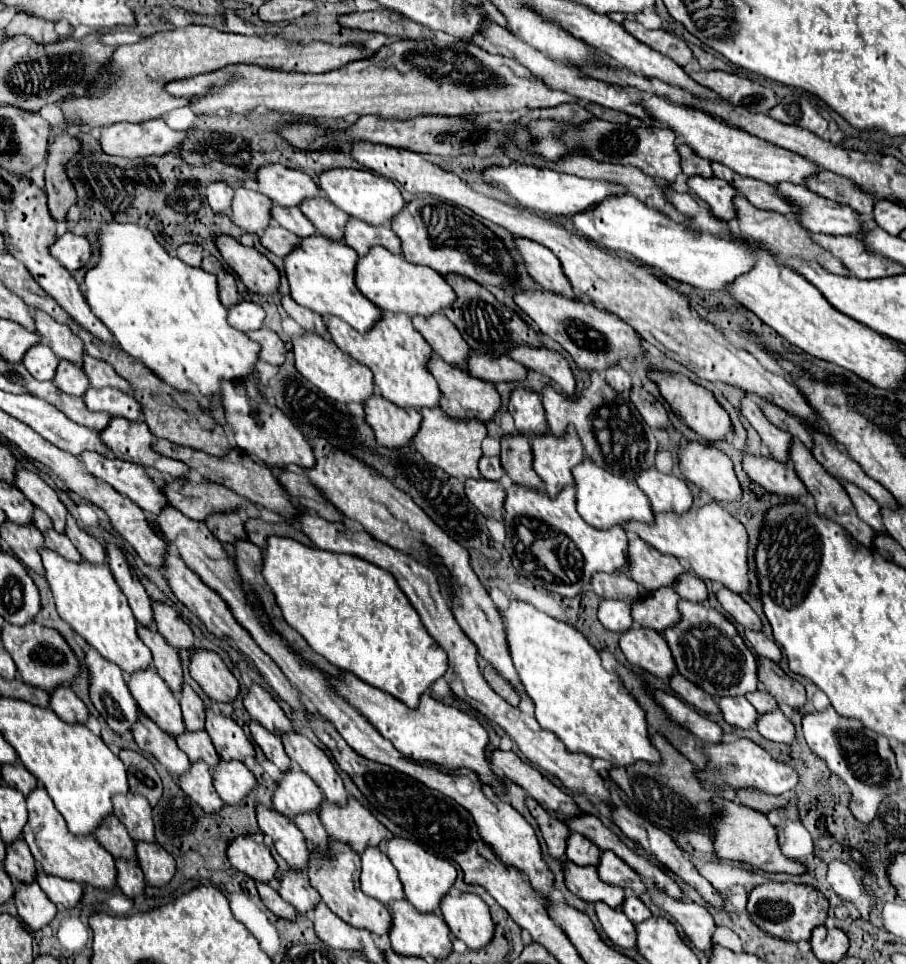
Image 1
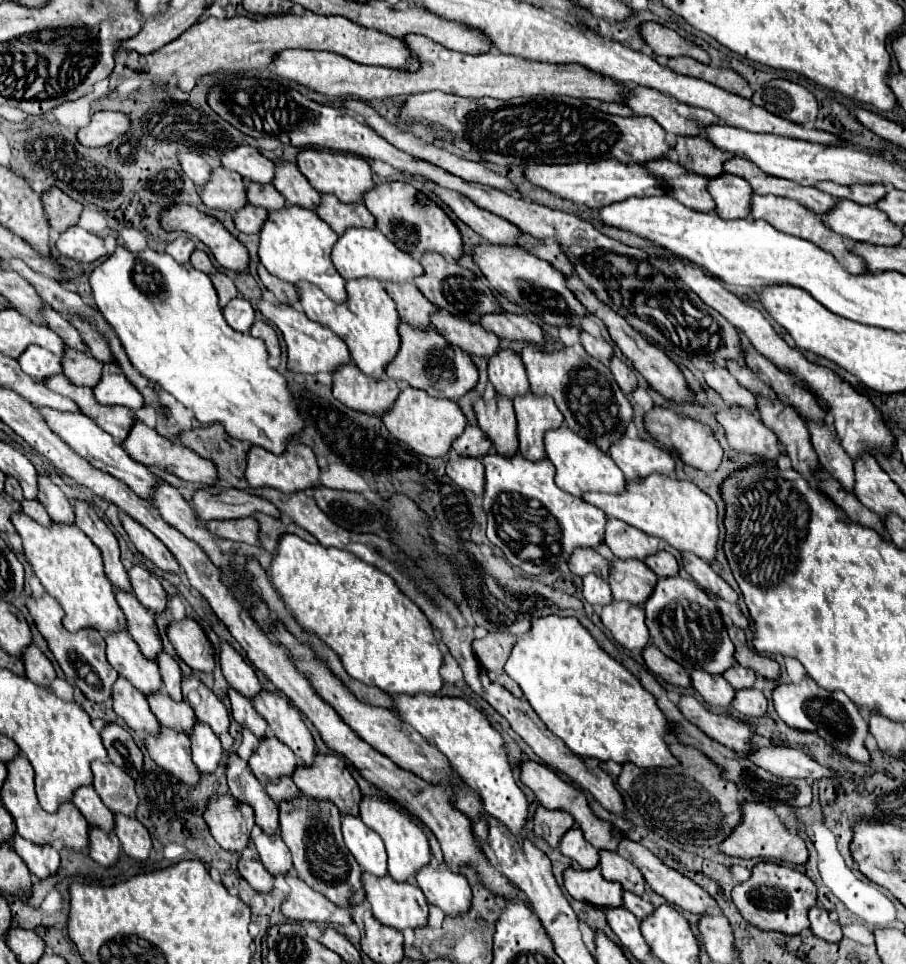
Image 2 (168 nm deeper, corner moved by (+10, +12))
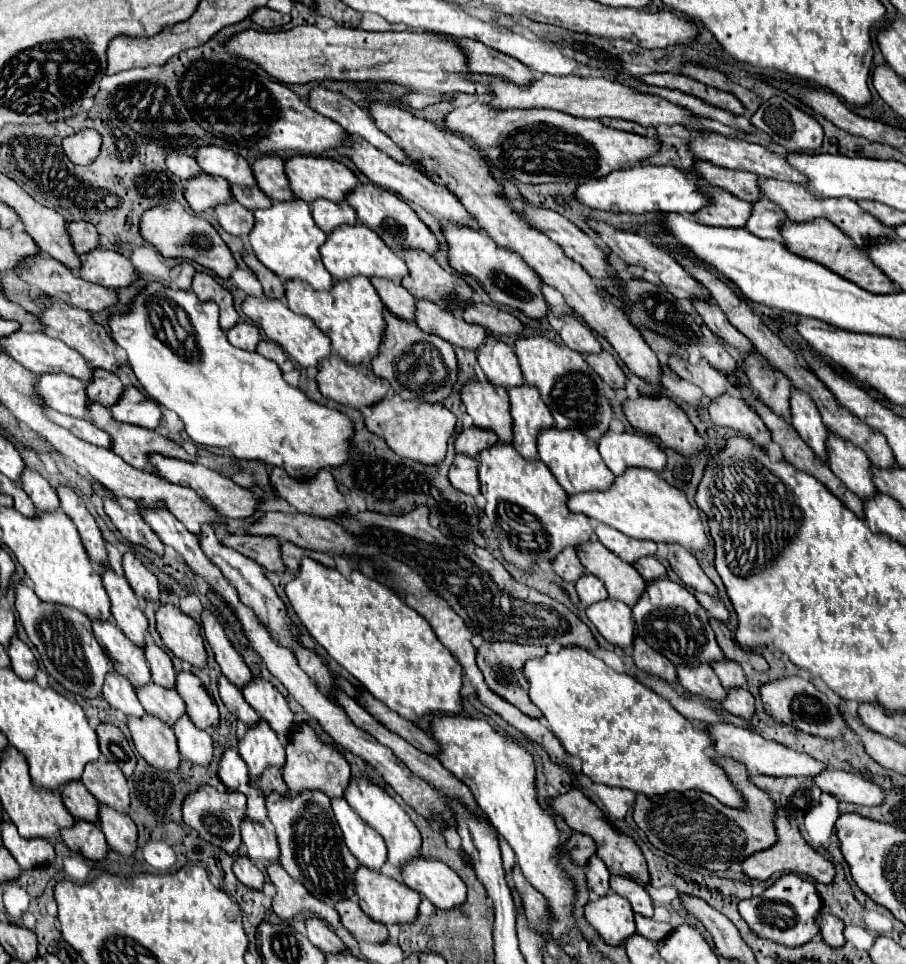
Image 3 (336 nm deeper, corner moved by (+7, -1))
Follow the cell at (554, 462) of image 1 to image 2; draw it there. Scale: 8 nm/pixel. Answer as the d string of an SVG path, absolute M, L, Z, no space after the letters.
M531 391L513 399L517 415L519 451L529 461L541 461L545 453L545 433L563 425L563 415L551 397L537 397Z

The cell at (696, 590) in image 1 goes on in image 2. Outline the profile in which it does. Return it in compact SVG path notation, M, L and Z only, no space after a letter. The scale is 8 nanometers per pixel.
M659 551L657 555L647 557L645 563L657 577L677 577L679 575L677 559L667 551Z

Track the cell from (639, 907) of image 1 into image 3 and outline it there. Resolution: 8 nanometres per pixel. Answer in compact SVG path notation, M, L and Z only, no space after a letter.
M636 914L636 928L638 928L638 934L652 940L652 942L662 942L670 932L672 932L672 926L670 924L664 924L664 922L656 922L652 918L644 918L644 916L638 916Z

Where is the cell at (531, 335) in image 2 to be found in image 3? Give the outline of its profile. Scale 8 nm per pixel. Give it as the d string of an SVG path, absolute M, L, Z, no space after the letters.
M484 302L466 304L462 316L464 316L466 322L480 324L492 334L514 334L514 336L520 336L522 330L524 330L524 326L520 324L520 320L516 316L512 316L510 312L506 312L502 308L496 308L492 304L484 304Z

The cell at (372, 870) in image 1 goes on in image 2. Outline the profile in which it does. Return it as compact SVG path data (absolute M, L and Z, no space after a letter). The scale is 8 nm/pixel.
M343 815L343 837L361 871L375 877L387 875L387 853L381 837L371 831L359 817Z

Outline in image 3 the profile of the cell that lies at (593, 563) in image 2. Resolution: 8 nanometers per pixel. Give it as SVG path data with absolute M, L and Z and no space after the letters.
M564 548L558 556L554 556L554 560L550 560L550 566L566 582L576 582L584 572L584 566L578 560L574 548Z

